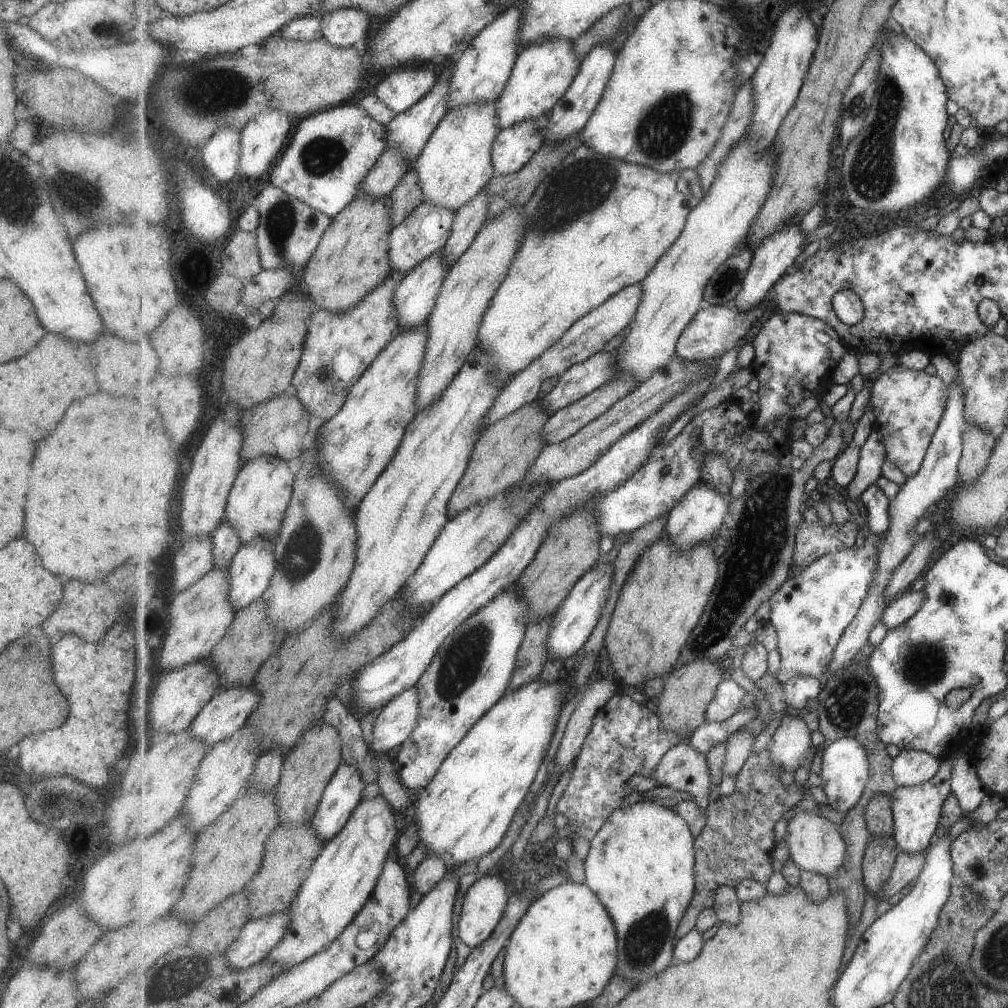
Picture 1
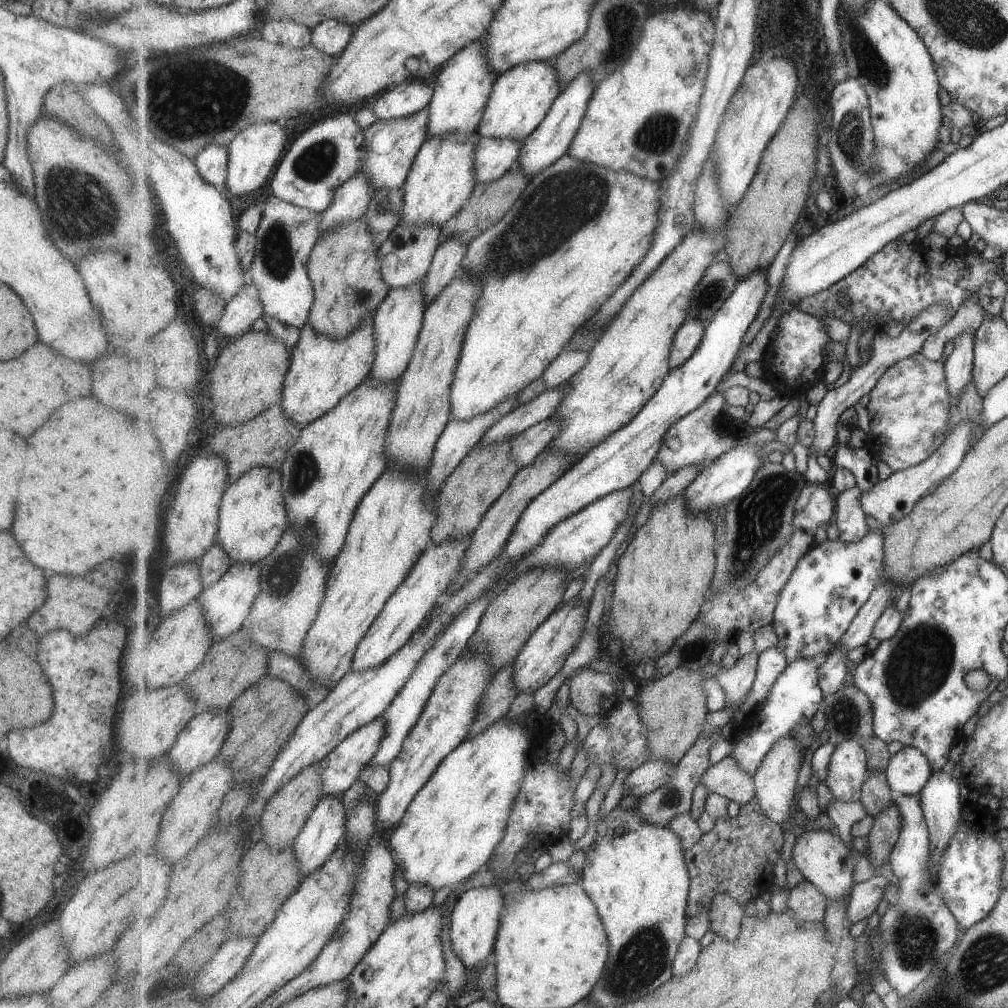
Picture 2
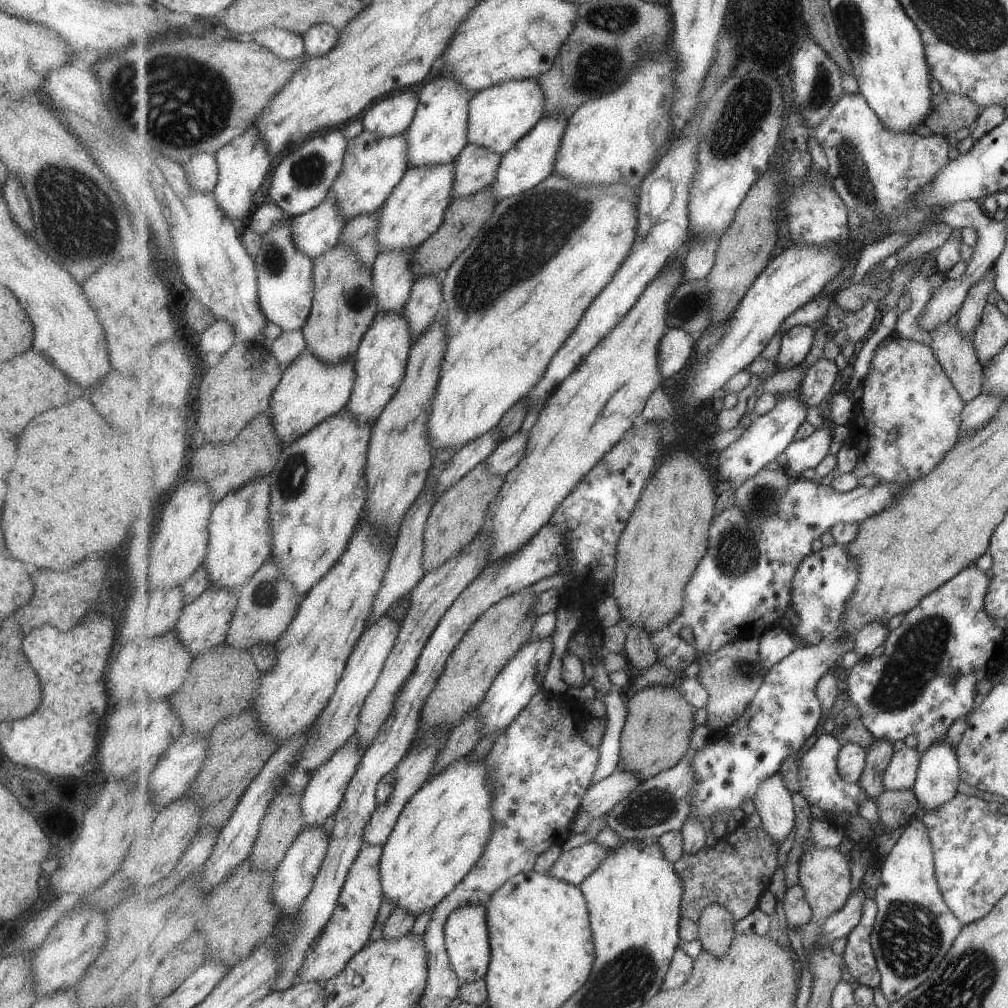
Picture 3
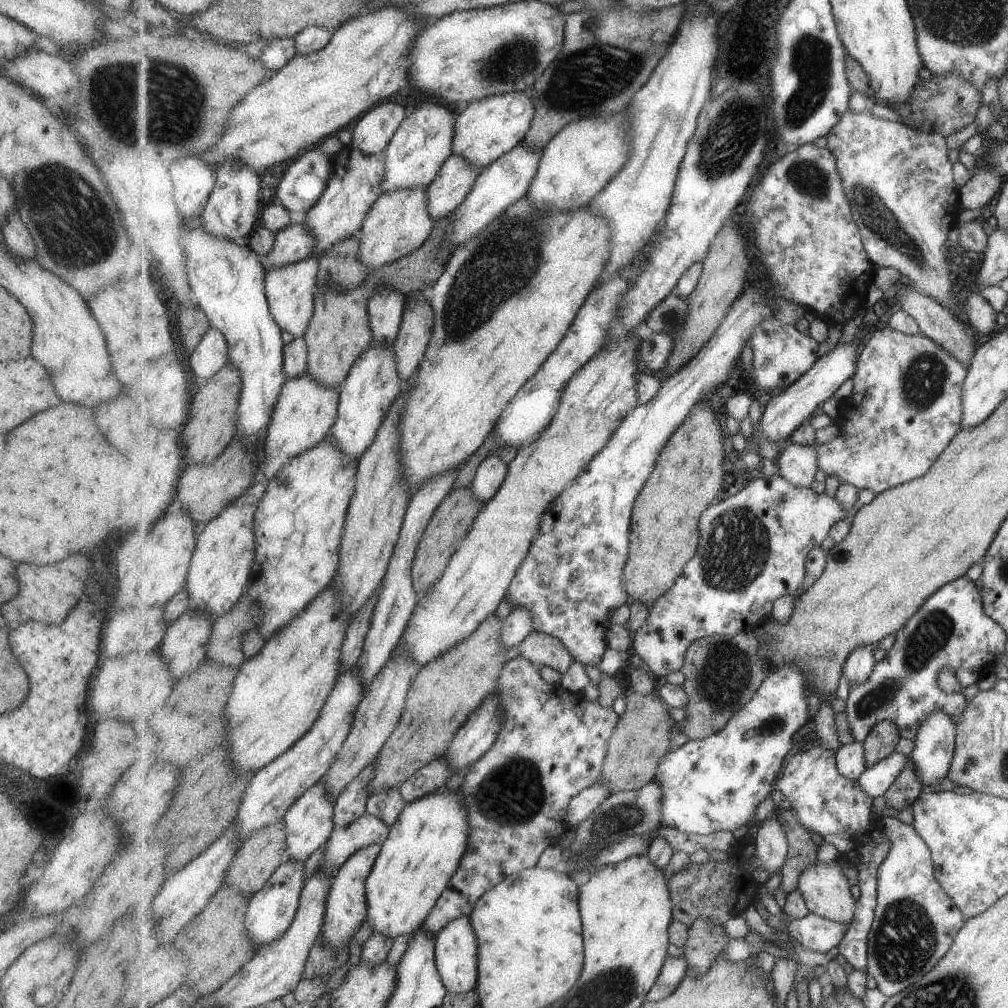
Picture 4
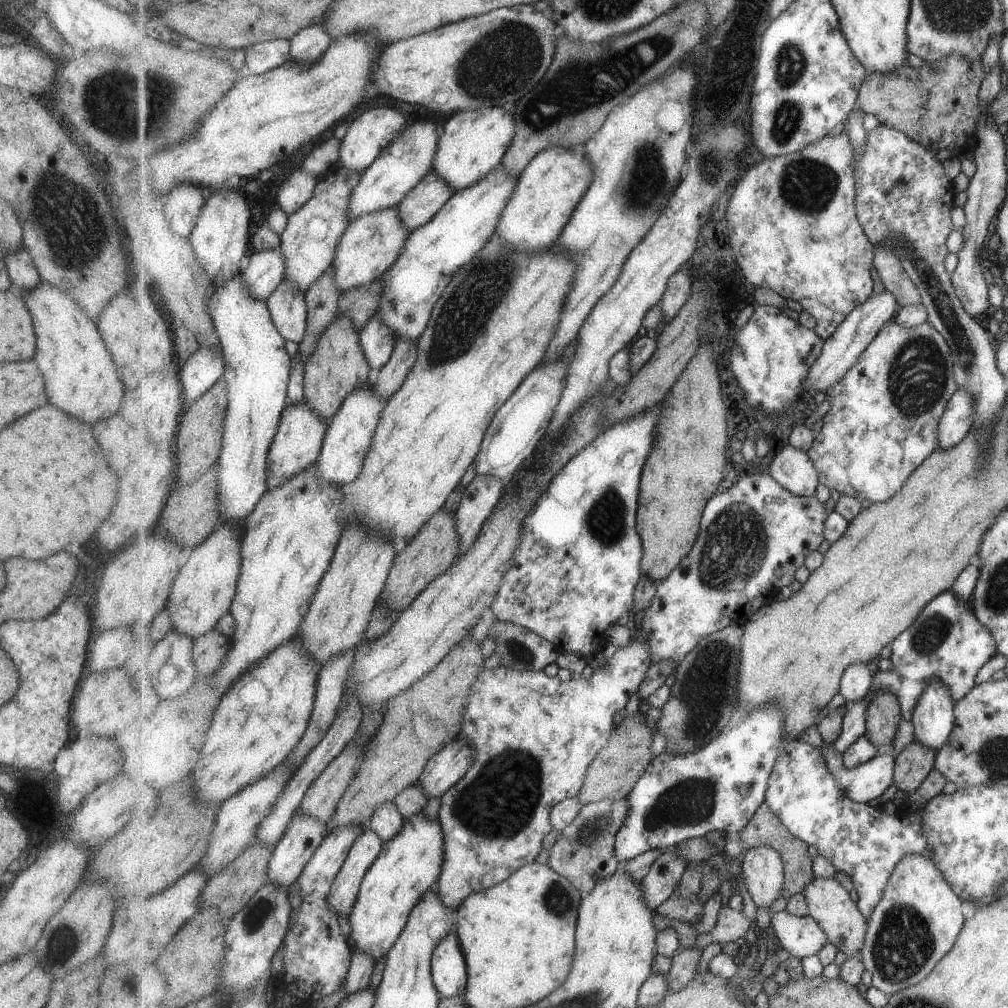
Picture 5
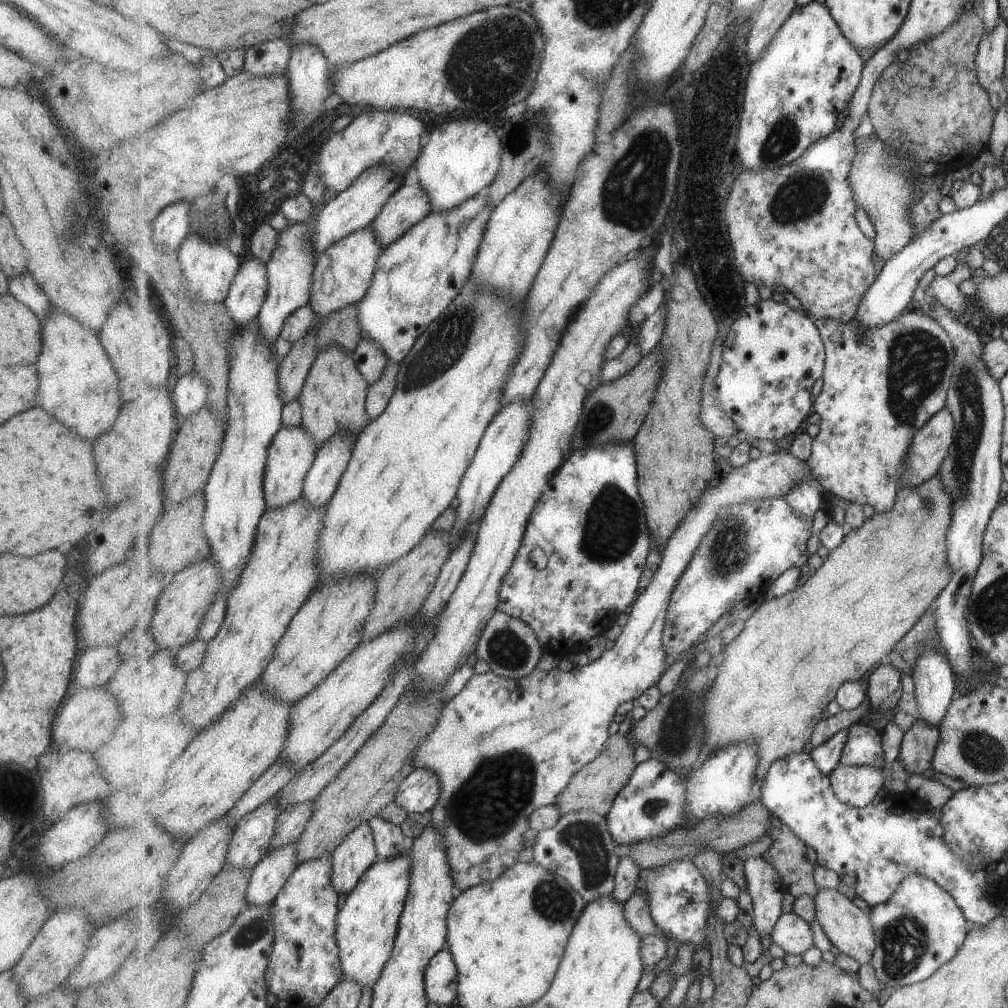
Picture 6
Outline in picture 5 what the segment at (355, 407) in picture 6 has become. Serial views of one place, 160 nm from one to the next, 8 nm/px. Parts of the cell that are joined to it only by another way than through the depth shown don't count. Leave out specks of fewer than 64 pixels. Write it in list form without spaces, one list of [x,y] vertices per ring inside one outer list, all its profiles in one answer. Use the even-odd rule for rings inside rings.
[[[337,317],[323,332],[317,342],[313,356],[306,362],[305,395],[311,410],[319,414],[325,422],[330,423],[339,412],[343,402],[355,388],[372,386],[375,374],[363,354],[360,344],[360,332],[355,330],[351,318]]]

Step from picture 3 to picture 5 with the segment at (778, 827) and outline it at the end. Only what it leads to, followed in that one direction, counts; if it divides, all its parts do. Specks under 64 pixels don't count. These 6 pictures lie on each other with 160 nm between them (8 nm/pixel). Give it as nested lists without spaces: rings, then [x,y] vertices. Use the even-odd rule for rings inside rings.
[[[757,845],[747,850],[742,875],[757,908],[770,908],[782,896],[786,878],[784,862],[781,854],[771,846]]]

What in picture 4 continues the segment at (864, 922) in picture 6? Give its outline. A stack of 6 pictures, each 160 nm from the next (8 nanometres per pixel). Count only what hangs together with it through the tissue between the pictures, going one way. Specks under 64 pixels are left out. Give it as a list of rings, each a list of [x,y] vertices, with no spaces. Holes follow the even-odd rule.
[[[837,862],[811,864],[801,874],[799,890],[810,913],[851,926],[856,902],[851,894],[851,884]]]

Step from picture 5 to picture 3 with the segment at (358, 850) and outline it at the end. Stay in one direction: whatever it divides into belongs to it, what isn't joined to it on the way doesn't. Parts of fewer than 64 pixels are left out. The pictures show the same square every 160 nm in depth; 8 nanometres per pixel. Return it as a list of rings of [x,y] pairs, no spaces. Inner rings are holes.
[[[367,845],[357,857],[355,864],[349,871],[349,876],[341,891],[337,908],[316,938],[315,944],[308,950],[304,964],[294,978],[294,984],[303,983],[326,983],[338,974],[352,961],[352,958],[365,948],[365,944],[371,938],[373,926],[379,916],[379,908],[383,904],[384,882],[381,876],[381,861],[384,854],[384,846]]]

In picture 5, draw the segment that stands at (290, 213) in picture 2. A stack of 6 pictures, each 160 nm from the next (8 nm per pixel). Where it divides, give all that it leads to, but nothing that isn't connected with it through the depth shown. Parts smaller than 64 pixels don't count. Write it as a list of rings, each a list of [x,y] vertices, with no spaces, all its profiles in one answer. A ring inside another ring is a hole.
[[[286,279],[266,302],[281,336],[297,345],[303,342],[309,319],[306,292],[297,292]]]

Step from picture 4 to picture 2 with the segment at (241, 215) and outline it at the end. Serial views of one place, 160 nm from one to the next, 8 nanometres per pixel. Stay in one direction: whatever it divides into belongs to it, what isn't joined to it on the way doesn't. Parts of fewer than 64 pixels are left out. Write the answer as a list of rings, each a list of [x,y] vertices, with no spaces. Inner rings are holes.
[[[259,122],[241,132],[229,144],[229,165],[226,188],[231,194],[241,196],[257,190],[271,178],[277,166],[283,159],[283,152],[287,148],[286,128],[282,122]]]

